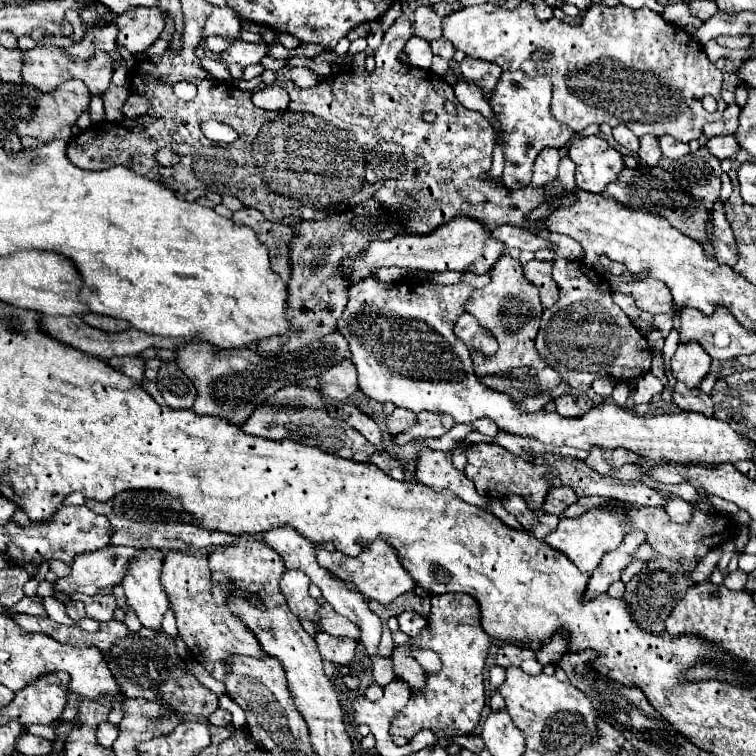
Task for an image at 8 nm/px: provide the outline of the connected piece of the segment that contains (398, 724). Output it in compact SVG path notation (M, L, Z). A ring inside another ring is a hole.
M468 594L432 596L432 612L428 618L426 632L420 632L416 640L420 646L438 652L442 660L442 670L426 678L424 692L412 692L408 706L404 706L404 710L392 720L390 734L412 738L422 728L432 730L440 738L472 734L485 706L482 672L492 648L488 634L480 628L480 606Z

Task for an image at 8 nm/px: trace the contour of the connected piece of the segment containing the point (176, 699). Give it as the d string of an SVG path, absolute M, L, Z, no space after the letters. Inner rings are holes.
M16 614L12 620L26 632L44 632L62 644L100 648L104 658L108 660L108 666L112 668L114 678L118 680L122 692L128 698L146 698L152 702L166 704L168 708L174 708L180 714L192 714L202 718L208 718L218 708L216 694L204 688L192 676L192 672L184 666L184 660L178 656L172 636L168 636L164 630L140 628L138 632L130 632L124 622L108 620L100 622L98 632L84 632L76 626L64 626L42 616Z

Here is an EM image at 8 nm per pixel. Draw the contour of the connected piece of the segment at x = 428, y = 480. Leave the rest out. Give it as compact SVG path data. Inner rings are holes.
M434 450L418 452L416 480L430 486L432 490L448 488L472 506L478 506L484 510L488 506L488 498L480 496L474 490L474 484L466 478L466 474L452 466L451 452L434 452Z

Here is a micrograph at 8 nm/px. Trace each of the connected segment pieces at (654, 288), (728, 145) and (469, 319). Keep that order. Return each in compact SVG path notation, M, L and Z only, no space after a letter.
M626 274L616 276L616 290L622 294L630 294L636 300L636 306L640 310L646 310L650 314L668 314L672 312L672 294L668 292L668 286L664 282L652 282L650 278L624 282Z
M718 136L718 138L712 138L706 148L708 148L716 158L720 158L720 160L724 160L724 158L728 158L728 156L732 156L732 154L736 154L736 152L740 150L740 146L738 146L738 142L734 140L734 136Z
M464 312L458 318L458 322L454 326L454 334L458 340L462 340L468 346L470 352L480 352L486 358L490 358L498 352L498 342L492 336L492 332L484 330L484 326L480 326L478 320L468 312Z

